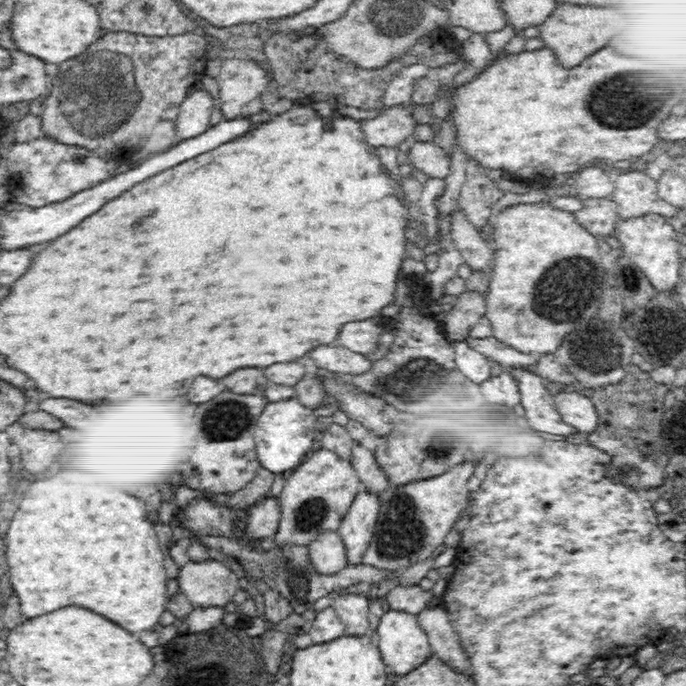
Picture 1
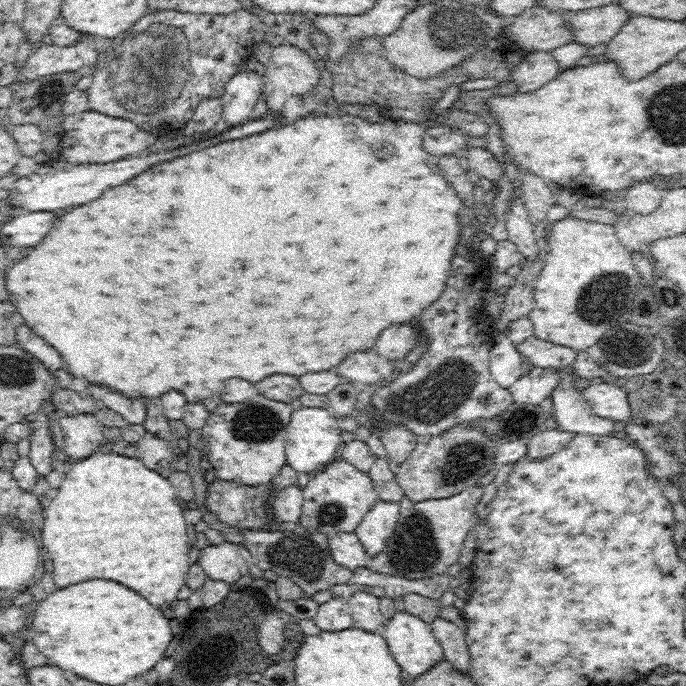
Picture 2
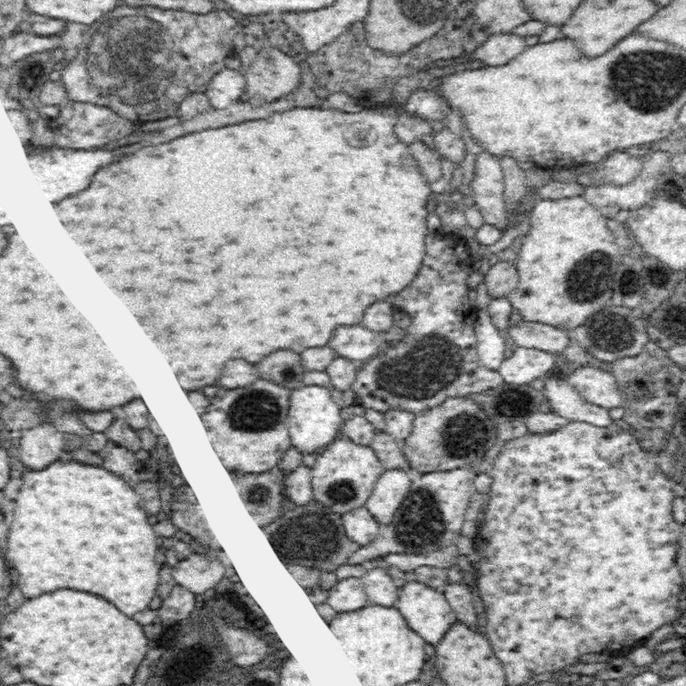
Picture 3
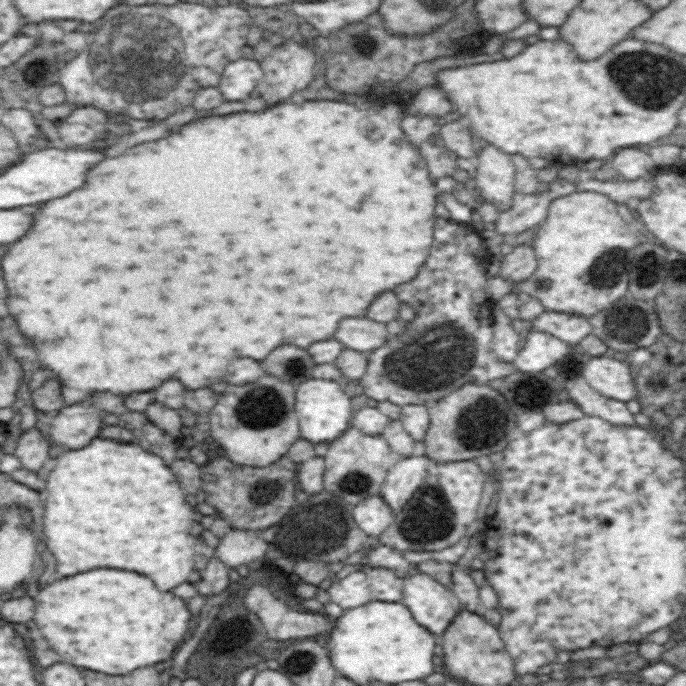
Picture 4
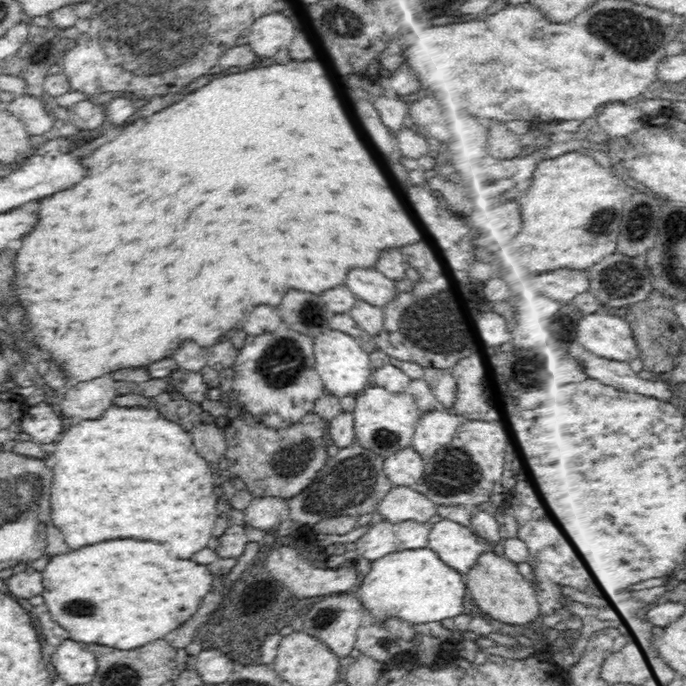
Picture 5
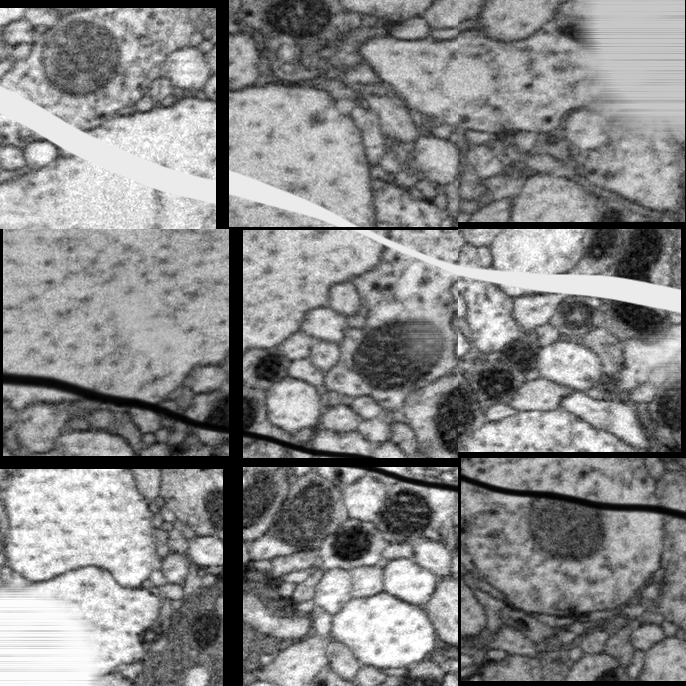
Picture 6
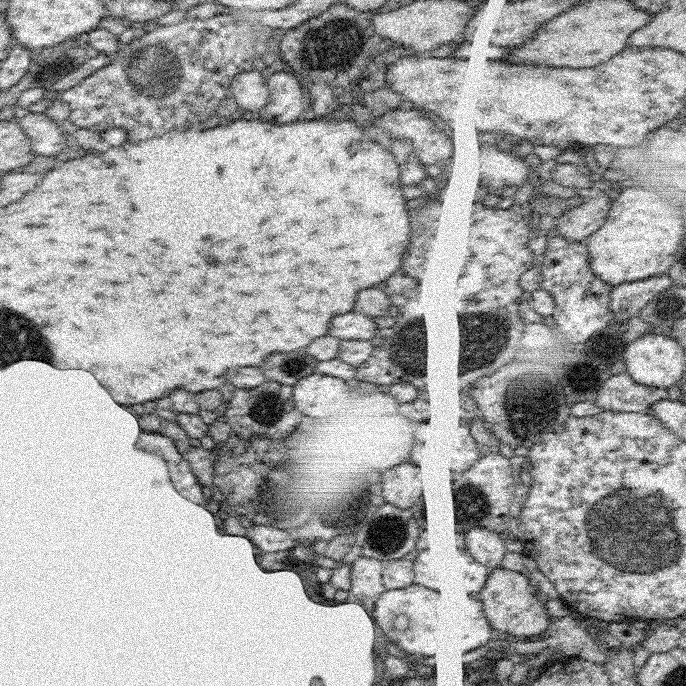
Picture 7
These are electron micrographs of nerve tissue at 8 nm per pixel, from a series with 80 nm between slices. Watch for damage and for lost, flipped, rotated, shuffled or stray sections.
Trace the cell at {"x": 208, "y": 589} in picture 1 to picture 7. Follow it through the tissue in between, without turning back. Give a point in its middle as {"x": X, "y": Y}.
{"x": 269, "y": 539}

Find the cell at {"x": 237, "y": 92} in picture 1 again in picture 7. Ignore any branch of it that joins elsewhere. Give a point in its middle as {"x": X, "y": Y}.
{"x": 286, "y": 102}

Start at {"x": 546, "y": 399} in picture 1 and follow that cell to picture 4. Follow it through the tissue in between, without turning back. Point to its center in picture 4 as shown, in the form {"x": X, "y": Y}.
{"x": 615, "y": 412}

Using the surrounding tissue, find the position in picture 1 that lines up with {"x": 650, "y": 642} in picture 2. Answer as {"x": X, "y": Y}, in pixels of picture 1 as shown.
{"x": 656, "y": 606}

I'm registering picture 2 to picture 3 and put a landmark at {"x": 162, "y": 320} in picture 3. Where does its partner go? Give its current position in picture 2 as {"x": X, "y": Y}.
{"x": 166, "y": 339}

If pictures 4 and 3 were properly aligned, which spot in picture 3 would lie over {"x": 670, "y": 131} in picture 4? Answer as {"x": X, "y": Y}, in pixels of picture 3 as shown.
{"x": 663, "y": 136}

